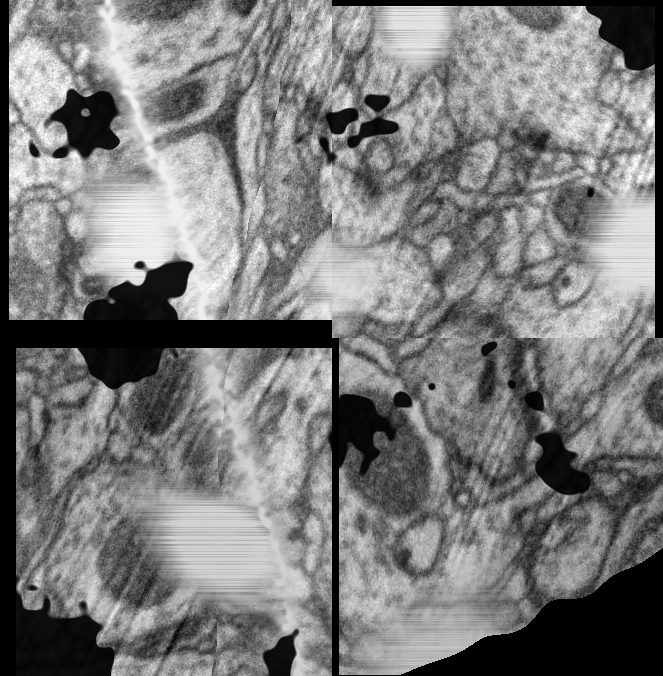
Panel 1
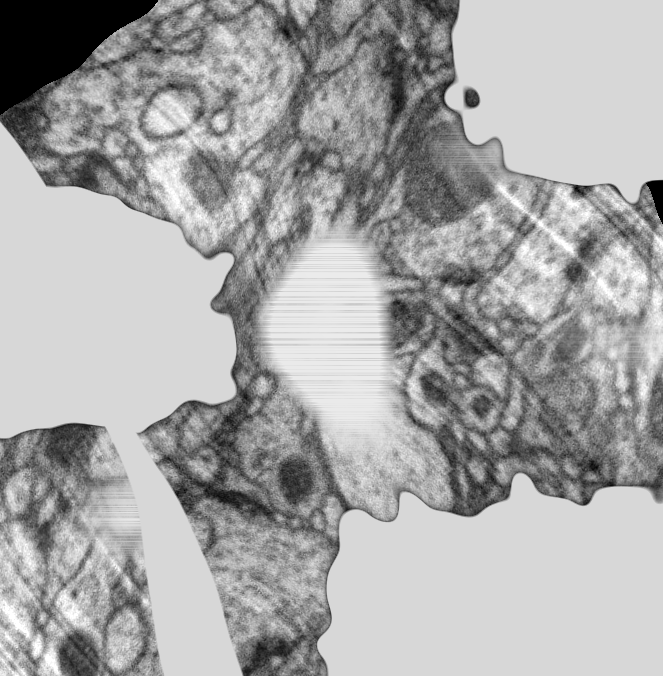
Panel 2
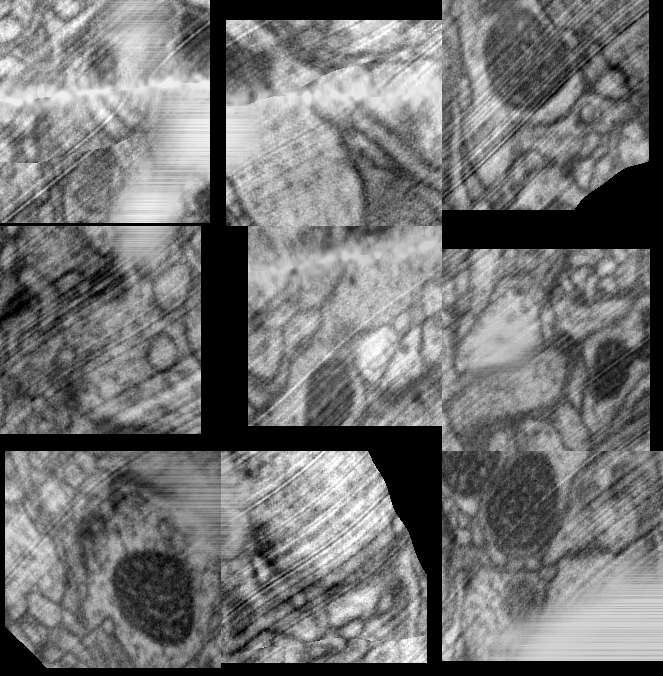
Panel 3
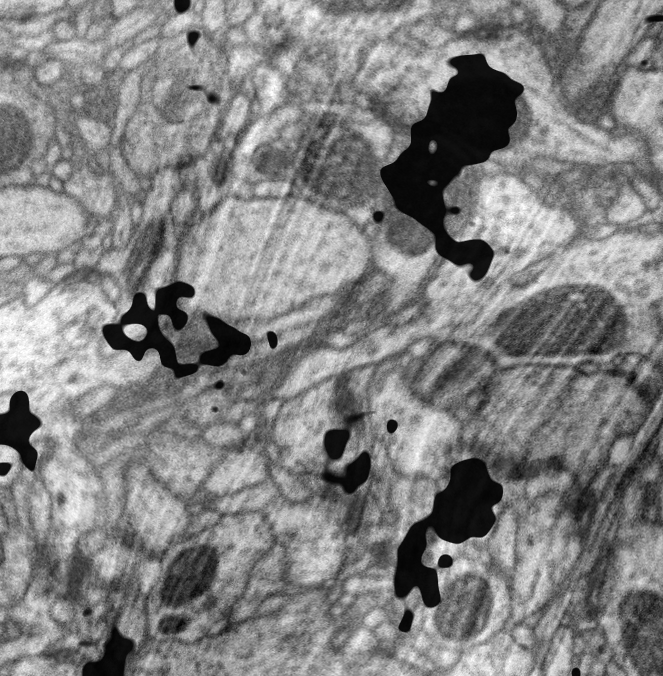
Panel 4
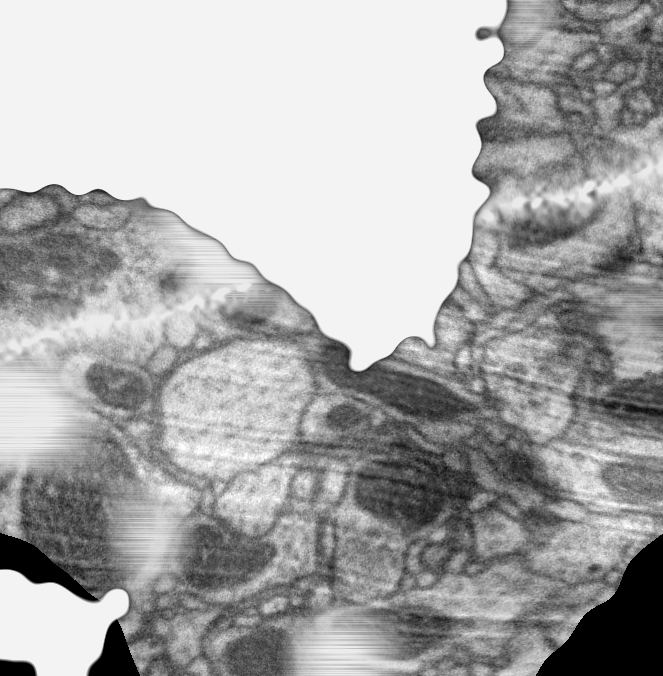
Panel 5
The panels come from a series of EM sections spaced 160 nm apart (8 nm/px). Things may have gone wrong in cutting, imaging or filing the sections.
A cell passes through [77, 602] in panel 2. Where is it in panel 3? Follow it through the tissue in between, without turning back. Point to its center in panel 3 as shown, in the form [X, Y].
[618, 356]

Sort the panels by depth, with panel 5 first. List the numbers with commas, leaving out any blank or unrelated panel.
5, 2, 1, 4, 3

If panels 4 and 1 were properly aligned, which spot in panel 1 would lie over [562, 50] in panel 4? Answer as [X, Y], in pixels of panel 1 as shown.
[116, 672]

